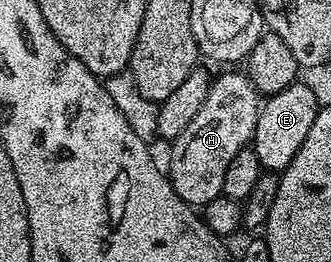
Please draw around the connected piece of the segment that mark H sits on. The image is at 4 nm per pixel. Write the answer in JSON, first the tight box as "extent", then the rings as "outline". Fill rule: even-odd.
{"extent":[166,72,261,207],"outline":[[[243,72],[224,73],[209,84],[202,111],[198,111],[198,115],[190,119],[190,127],[171,142],[172,154],[166,164],[168,180],[187,205],[203,207],[221,196],[226,167],[230,159],[251,142],[261,104],[261,94],[256,92],[252,80]]]}

